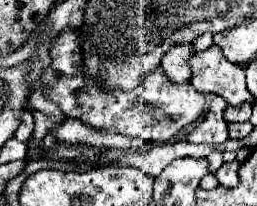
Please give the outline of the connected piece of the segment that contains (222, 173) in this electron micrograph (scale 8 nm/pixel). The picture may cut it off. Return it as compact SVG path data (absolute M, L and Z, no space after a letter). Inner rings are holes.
M231 160L231 162L223 162L223 166L213 174L219 184L223 186L237 186L239 184L239 178L237 178L237 170L239 170L239 162L237 160Z

